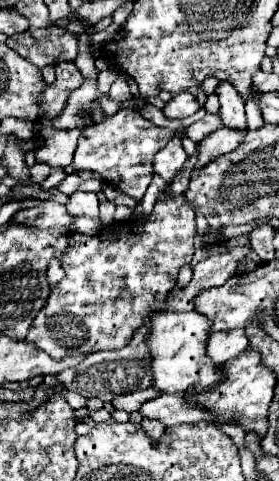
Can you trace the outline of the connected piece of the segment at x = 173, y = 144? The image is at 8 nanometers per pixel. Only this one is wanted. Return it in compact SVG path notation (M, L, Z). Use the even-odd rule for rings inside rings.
M175 134L175 136L167 142L167 146L161 148L161 150L155 154L153 168L155 168L155 172L157 172L159 176L165 178L167 184L171 184L173 178L175 178L175 174L183 168L185 160L187 160L187 154L185 154L185 150L183 150L183 146L181 146L181 136Z

